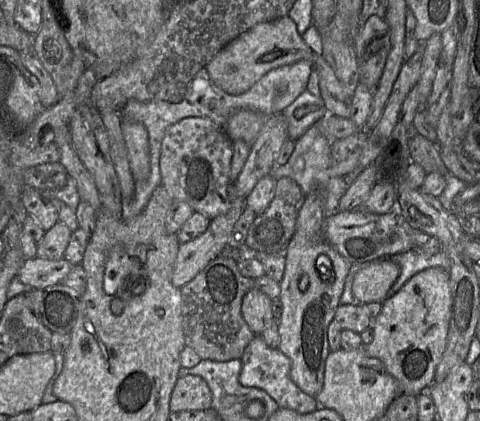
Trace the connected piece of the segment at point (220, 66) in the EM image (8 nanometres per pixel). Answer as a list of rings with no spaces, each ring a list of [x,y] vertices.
[[[283,16],[273,21],[258,23],[227,43],[206,65],[209,77],[220,89],[239,95],[250,89],[262,76],[280,66],[306,59],[315,62],[315,55],[302,39],[293,19]]]

